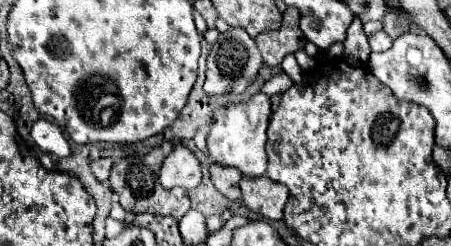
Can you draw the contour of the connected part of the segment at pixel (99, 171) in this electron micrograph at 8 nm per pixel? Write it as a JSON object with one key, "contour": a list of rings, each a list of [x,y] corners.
{"contour":[[[98,158],[98,160],[94,160],[90,166],[92,166],[94,176],[96,176],[100,182],[104,182],[104,180],[108,178],[108,174],[110,174],[110,168],[112,168],[112,158]]]}

